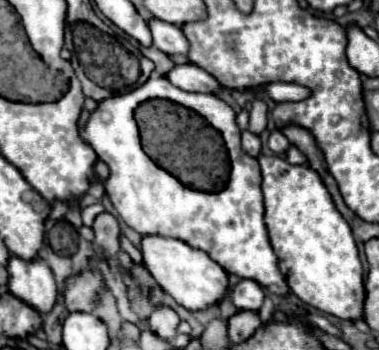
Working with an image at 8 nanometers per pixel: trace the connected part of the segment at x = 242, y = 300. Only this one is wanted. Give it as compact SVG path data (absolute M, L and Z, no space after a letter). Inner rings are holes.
M240 280L234 286L230 298L238 310L260 310L264 302L264 290L254 280Z

